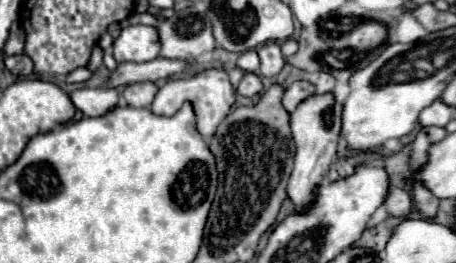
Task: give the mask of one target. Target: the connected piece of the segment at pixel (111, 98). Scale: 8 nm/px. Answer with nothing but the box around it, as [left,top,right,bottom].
[70,88,118,116]

